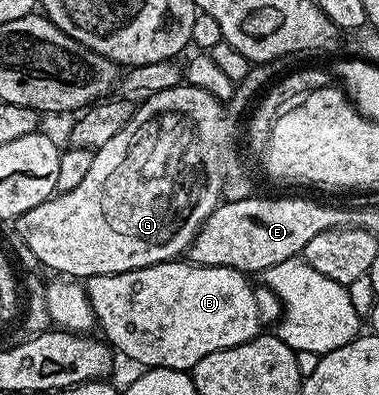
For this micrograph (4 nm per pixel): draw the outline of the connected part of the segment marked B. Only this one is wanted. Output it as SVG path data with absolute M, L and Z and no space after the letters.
M175 260L173 262L152 264L148 268L136 268L132 272L92 276L91 278L85 279L84 285L86 288L86 295L94 309L94 317L100 330L102 326L103 332L101 331L101 333L104 335L105 341L109 343L121 357L123 354L124 357L131 358L134 362L139 362L139 367L142 368L159 366L160 368L172 368L173 370L185 370L190 372L193 371L196 364L200 364L200 360L204 360L204 356L212 356L212 352L220 352L224 348L236 348L236 344L244 344L248 340L258 337L260 331L263 329L262 310L258 307L258 294L254 291L254 286L249 281L253 282L241 270L220 268L219 266L197 266L195 262L189 260Z

